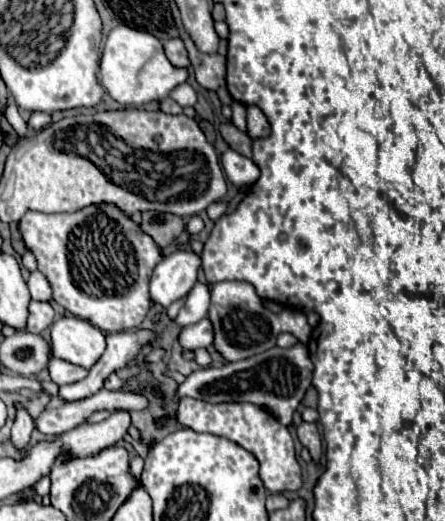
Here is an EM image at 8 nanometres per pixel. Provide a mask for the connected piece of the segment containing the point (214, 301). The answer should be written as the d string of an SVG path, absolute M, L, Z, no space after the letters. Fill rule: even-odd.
M219 281L211 287L211 307L209 319L215 329L215 347L227 361L241 361L253 355L259 355L275 345L279 333L293 333L297 339L308 343L312 328L307 317L299 311L283 309L281 313L273 313L261 305L261 299L255 293L255 287L245 281Z

